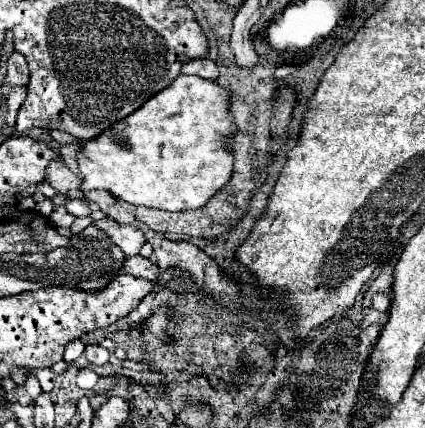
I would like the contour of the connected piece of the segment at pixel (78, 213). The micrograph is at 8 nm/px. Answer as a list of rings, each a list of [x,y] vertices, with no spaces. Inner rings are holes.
[[[75,199],[75,201],[67,201],[65,209],[67,209],[73,217],[89,217],[89,215],[91,215],[89,205],[83,203],[83,201],[77,201],[77,199]]]

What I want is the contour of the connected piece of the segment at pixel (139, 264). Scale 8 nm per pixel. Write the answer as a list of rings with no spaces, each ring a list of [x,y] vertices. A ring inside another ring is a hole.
[[[141,255],[127,257],[127,263],[123,265],[123,271],[125,273],[131,273],[135,277],[145,277],[149,281],[157,281],[159,279],[159,273],[161,273],[155,263],[151,263],[149,259],[145,259]]]

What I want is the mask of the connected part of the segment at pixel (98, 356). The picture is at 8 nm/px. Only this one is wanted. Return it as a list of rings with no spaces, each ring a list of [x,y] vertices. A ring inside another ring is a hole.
[[[89,345],[85,347],[85,357],[93,365],[105,365],[109,361],[109,351],[101,349],[99,345]]]

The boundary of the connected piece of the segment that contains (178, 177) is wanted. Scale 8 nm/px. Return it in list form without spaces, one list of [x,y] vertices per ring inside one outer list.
[[[179,75],[135,115],[79,147],[79,171],[85,177],[81,189],[105,189],[131,205],[163,211],[203,207],[233,175],[229,139],[237,127],[229,105],[231,93],[215,81]]]

